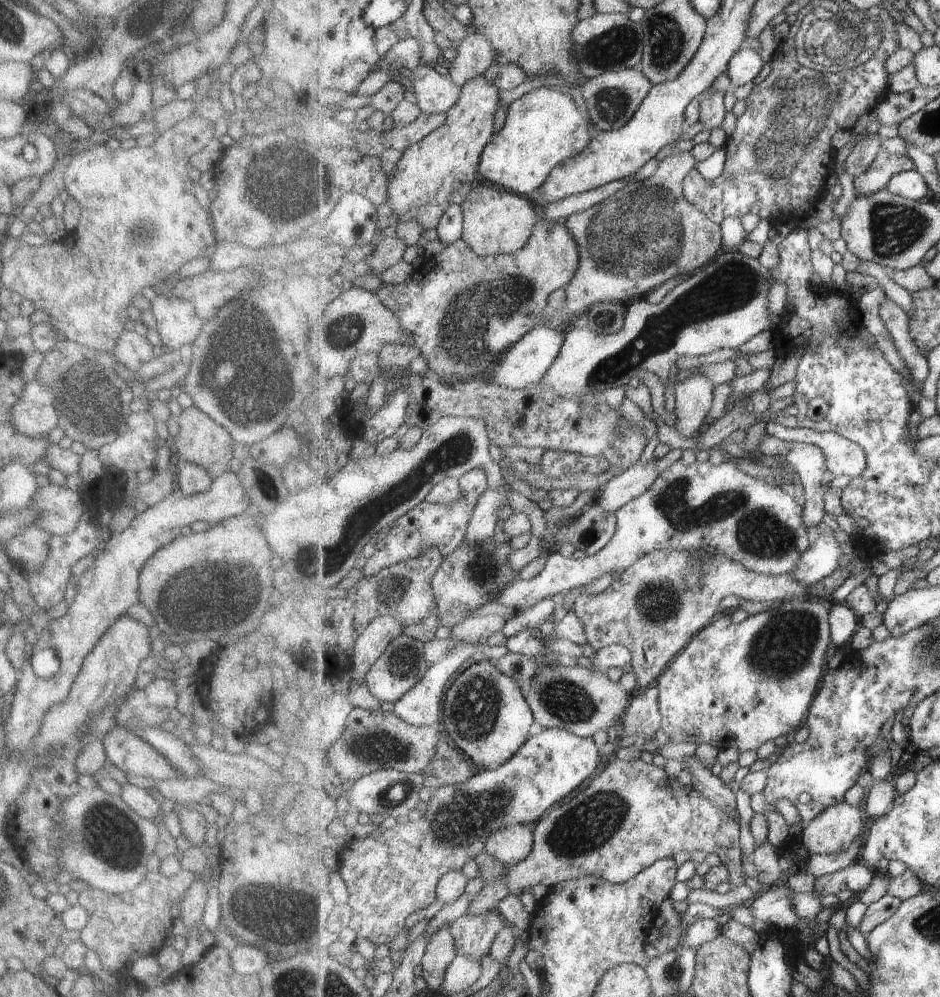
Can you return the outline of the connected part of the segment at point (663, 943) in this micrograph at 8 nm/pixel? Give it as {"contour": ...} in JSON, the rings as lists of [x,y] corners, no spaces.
{"contour":[[[669,897],[659,906],[661,917],[666,920],[665,926],[661,929],[661,938],[659,942],[650,944],[645,952],[650,959],[660,957],[663,953],[674,949],[680,941],[680,938],[689,928],[682,924],[682,914],[677,912],[674,907],[674,901]]]}

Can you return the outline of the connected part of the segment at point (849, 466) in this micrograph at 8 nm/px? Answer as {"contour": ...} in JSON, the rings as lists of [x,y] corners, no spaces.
{"contour":[[[766,421],[765,429],[767,434],[784,441],[818,446],[825,453],[828,470],[835,475],[846,474],[854,478],[868,467],[866,450],[860,444],[833,431],[824,433],[807,427],[792,429],[773,421]]]}

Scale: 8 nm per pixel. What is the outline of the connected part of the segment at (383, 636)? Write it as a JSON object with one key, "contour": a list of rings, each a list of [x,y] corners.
{"contour":[[[389,615],[377,617],[372,620],[369,626],[357,637],[357,644],[354,646],[353,655],[353,680],[365,684],[365,674],[370,674],[372,666],[381,658],[389,644],[395,638],[404,634],[403,624],[399,619]]]}

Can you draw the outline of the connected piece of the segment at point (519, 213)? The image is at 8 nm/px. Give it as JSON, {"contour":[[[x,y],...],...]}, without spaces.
{"contour":[[[474,184],[461,204],[464,210],[462,236],[479,256],[512,255],[531,238],[541,213],[530,198],[511,192],[498,184]]]}

